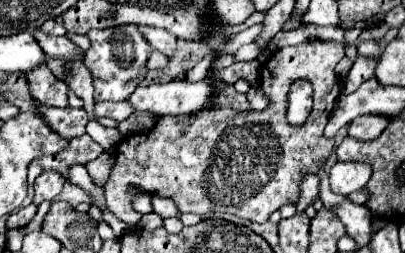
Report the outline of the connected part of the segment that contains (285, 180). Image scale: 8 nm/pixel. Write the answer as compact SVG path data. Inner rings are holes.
M315 40L293 48L279 48L261 66L261 88L269 100L269 106L265 110L235 112L233 108L213 108L193 116L163 116L147 134L141 132L125 138L117 148L117 162L113 166L109 182L103 188L109 212L113 212L115 218L123 220L129 226L135 226L141 220L141 214L131 208L131 194L127 194L129 188L173 198L179 212L193 212L199 216L227 212L253 222L265 222L275 210L279 210L279 206L297 202L301 182L299 174L317 172L317 168L329 158L335 146L333 140L323 140L323 128L335 108L337 96L341 94L339 78L335 76L335 64L343 56L345 44L337 40ZM297 78L309 78L313 86L313 110L303 126L289 126L285 120L285 96L287 86Z

